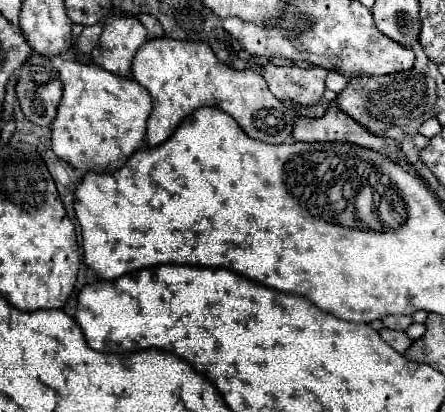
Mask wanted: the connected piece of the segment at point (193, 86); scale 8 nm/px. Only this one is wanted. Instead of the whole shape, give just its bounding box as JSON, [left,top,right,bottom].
[133,36,293,146]

